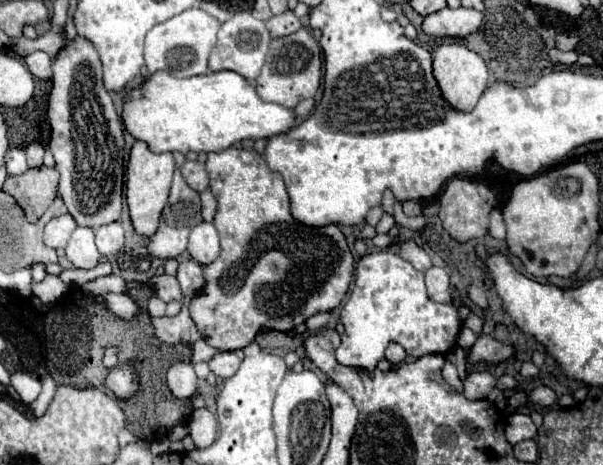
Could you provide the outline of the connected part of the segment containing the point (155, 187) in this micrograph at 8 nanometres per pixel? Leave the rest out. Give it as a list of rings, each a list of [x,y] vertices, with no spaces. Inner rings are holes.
[[[135,141],[127,163],[127,205],[131,211],[133,227],[143,237],[151,237],[157,231],[159,215],[169,197],[173,171],[175,171],[175,159],[171,153],[153,153],[147,149],[143,141]]]

